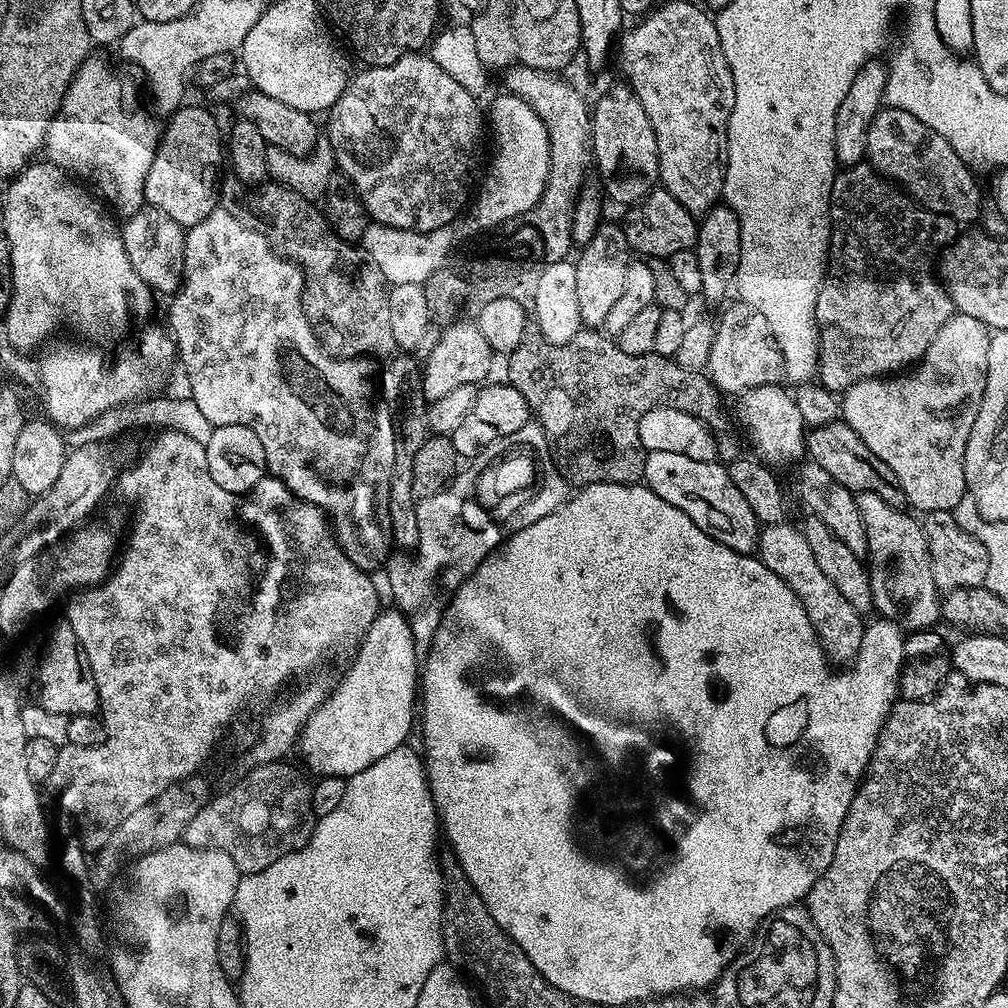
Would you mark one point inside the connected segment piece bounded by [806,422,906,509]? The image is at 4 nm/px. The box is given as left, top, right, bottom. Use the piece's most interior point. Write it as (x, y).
(835, 447)

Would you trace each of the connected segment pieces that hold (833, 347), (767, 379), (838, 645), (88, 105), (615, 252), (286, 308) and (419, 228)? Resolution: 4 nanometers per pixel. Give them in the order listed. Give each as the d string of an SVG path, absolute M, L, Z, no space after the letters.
M856 164L853 168L837 171L836 181L832 187L832 237L826 241L826 267L824 281L818 290L816 303L816 331L818 333L818 380L824 387L837 394L842 394L854 382L875 376L887 376L899 373L909 366L915 365L926 354L930 342L934 342L934 334L942 330L942 326L954 314L952 299L934 267L934 260L928 255L932 252L932 220L933 213L916 203L903 188L892 183L887 176L880 175L871 164Z
M729 303L723 309L725 312L721 314L720 321L715 321L716 333L708 359L707 375L724 394L741 394L751 387L780 384L784 376L782 350L778 350L778 342L774 342L774 330L770 330L770 322L766 322L766 318L762 318L754 306L735 303Z
M791 522L763 525L760 530L758 559L767 568L774 570L774 574L778 574L778 578L782 578L782 582L786 582L790 590L794 590L794 594L798 594L810 618L812 629L816 632L820 648L833 665L847 665L844 664L847 660L852 660L855 656L857 659L861 655L864 647L865 617L858 610L854 610L854 606L850 606L850 602L846 602L846 598L838 594L838 586L834 586L834 582L830 582L830 578L822 574L818 562L814 562L814 554L810 551L803 531L797 525L796 528Z
M89 55L76 72L64 102L48 128L42 152L48 155L45 156L47 163L57 164L69 177L87 185L117 217L127 218L138 214L145 207L144 183L146 174L150 174L156 148L160 145L162 128L148 117L146 109L140 108L140 96L135 86L123 80L102 57L96 55Z
M601 223L600 229L590 238L590 242L580 249L580 257L575 257L576 292L578 293L578 318L588 330L604 328L610 310L622 294L622 285L626 279L626 266L632 263L634 256L626 242L626 234L619 223Z
M217 206L206 218L202 218L202 222L185 231L184 274L179 290L171 297L172 305L168 308L168 324L166 323L167 331L176 345L178 364L184 367L184 372L188 375L188 392L198 409L202 410L203 416L215 426L250 426L250 430L258 434L262 450L266 450L268 472L283 482L297 498L323 510L331 523L332 531L336 533L336 542L346 554L346 558L350 558L350 562L354 562L354 566L358 566L364 572L375 573L375 568L382 567L387 562L388 555L394 552L390 526L390 474L394 470L396 445L396 425L392 411L388 409L387 404L378 402L377 365L368 358L341 360L339 356L330 355L320 345L314 330L310 330L310 322L306 322L306 314L302 310L303 270L293 260L279 256L263 231L252 228L247 228L234 213L227 212L224 206Z
M412 52L409 56L398 58L398 62L394 62L390 66L365 67L360 71L364 72L358 73L357 76L355 73L349 79L346 90L332 103L330 115L327 117L329 120L326 144L327 147L332 149L332 159L339 175L345 176L356 187L356 192L362 198L369 217L375 223L394 226L398 230L410 230L411 232L429 232L430 230L449 227L453 223L451 220L463 210L464 203L468 200L468 195L470 195L469 200L473 195L474 189L478 184L476 171L479 170L480 163L482 163L482 168L486 160L486 152L484 156L486 116L482 108L480 112L480 104L476 101L479 99L473 92L466 90L466 86L462 86L454 78L450 78L450 74L446 74L446 70L442 70L442 66L438 66L438 62L432 59L431 55L421 54L420 52Z

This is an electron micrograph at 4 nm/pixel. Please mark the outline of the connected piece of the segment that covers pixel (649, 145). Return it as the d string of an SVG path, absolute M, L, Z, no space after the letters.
M619 82L608 88L592 108L592 150L596 167L606 176L605 193L616 202L631 206L640 203L657 185L660 175L660 155L657 135L650 118L636 97L635 90L627 83Z

